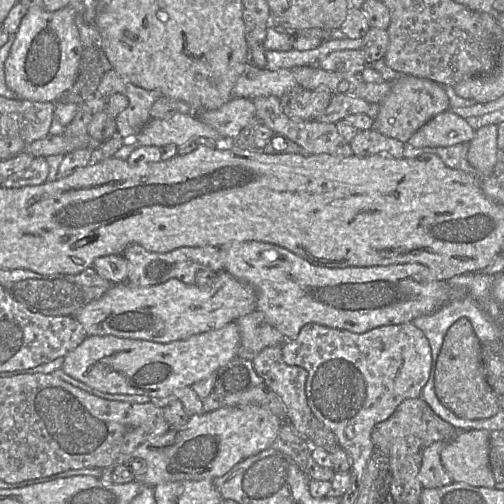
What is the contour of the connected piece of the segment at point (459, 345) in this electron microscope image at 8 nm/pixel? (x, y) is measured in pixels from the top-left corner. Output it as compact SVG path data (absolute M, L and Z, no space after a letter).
M463 317L447 330L434 371L435 394L441 404L456 416L469 419L487 419L500 410L498 397L487 382L478 340L471 322Z

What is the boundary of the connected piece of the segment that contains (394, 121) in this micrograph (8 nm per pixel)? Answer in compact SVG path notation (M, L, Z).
M403 75L392 80L389 93L378 103L379 112L372 129L407 143L409 138L425 123L441 112L450 109L450 101L444 86L427 78Z

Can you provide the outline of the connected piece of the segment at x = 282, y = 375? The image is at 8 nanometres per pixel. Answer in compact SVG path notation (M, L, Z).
M282 345L264 348L252 362L256 373L263 379L264 384L274 391L286 406L288 423L300 436L307 438L310 421L313 418L306 396L307 371L302 367L291 366L284 362Z

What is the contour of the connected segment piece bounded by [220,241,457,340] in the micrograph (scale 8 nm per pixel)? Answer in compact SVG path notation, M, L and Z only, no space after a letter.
M248 241L248 242L233 242L225 246L220 247L222 253L222 259L224 262L224 271L236 279L251 286L257 295L257 307L256 310L263 313L266 320L275 327L287 340L297 338L300 329L309 323L317 323L330 328L348 330L354 333L364 333L373 328L385 325L401 324L406 322L412 322L417 317L428 315L445 305L446 303L453 301L457 298L457 291L454 290L446 281L437 280L431 271L423 264L419 263L401 263L392 264L386 266L370 266L370 267L345 267L345 268L331 268L319 265L314 265L309 261L301 258L288 249L260 241Z

